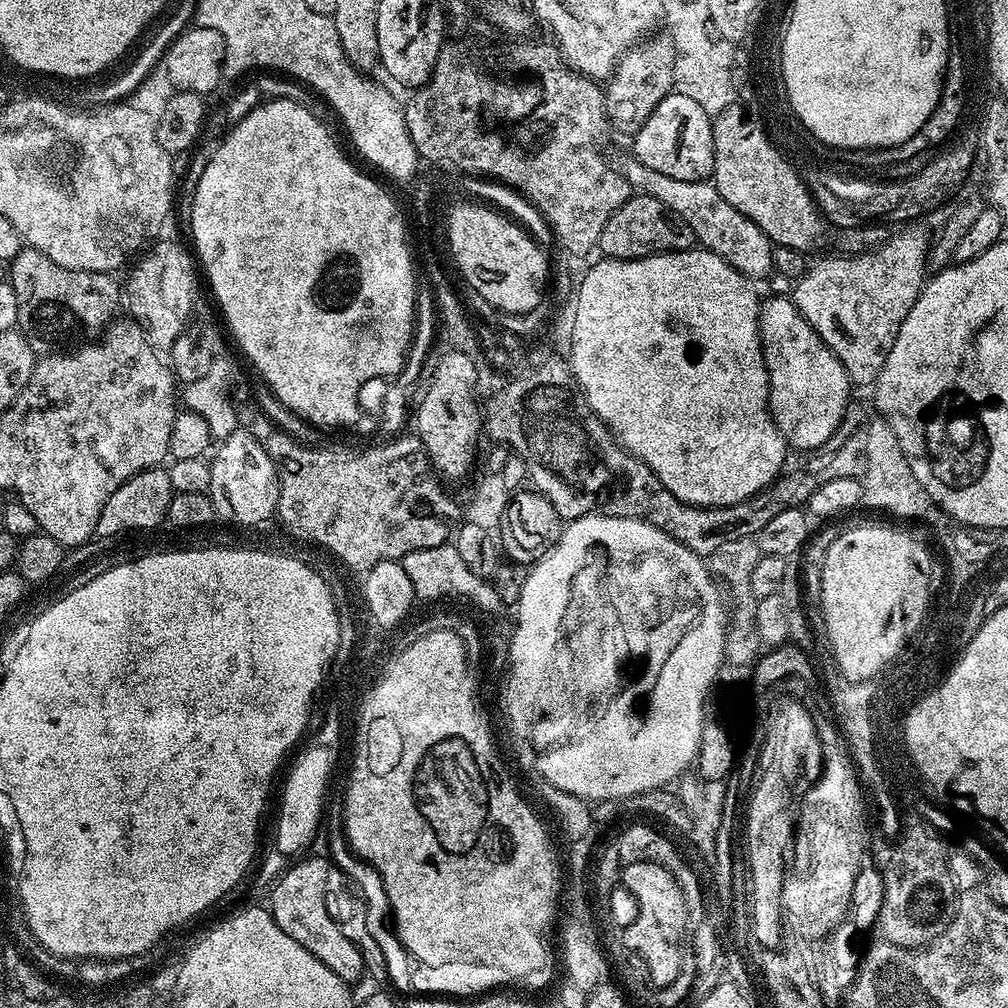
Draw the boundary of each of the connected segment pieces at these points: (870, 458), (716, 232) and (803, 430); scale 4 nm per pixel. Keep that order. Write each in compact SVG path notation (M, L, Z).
M881 416L865 427L863 443L864 457L867 468L861 477L863 486L863 505L867 508L884 510L904 518L926 518L934 510L932 499L926 493L925 487L914 477L906 456L902 454L901 444L893 432L893 428Z
M627 155L618 161L620 173L630 181L637 193L658 198L658 202L666 202L666 206L670 206L670 210L678 214L686 226L690 226L699 247L710 249L749 278L773 271L772 241L756 223L746 218L746 214L734 210L734 206L730 206L730 202L718 194L715 184L703 180L686 182L682 178L670 178L666 174L658 174L658 170L650 170L650 166L636 159L635 155Z
M772 296L760 305L760 341L768 371L768 411L784 435L785 445L796 450L820 448L841 431L844 411L848 408L850 381L840 359L824 344L824 339L806 322L791 299Z

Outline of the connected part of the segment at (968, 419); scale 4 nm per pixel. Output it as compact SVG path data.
M960 394L956 400L954 396L944 402L930 400L928 406L920 412L920 432L922 432L922 450L924 460L932 472L932 476L944 484L952 494L966 492L966 490L982 490L990 480L990 466L994 458L994 442L988 432L988 426L984 420L972 420L974 414L986 414L982 406L988 406L988 402L980 404L980 400L972 400L972 396Z

